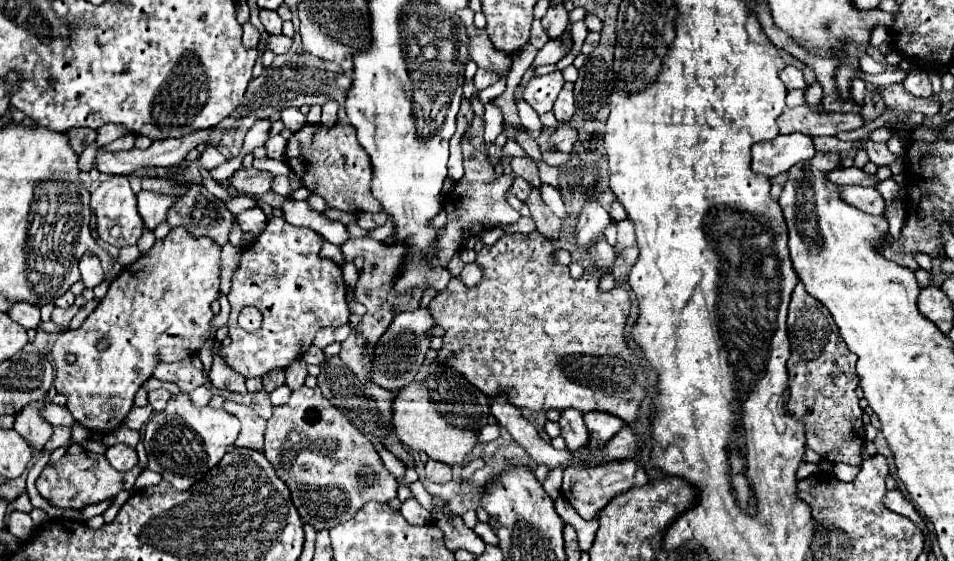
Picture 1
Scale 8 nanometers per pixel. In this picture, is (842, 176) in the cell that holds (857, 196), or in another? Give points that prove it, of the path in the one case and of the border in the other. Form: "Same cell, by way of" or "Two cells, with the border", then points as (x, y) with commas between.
Two cells, with the border (841, 186), (860, 185), (865, 187), (877, 188)

